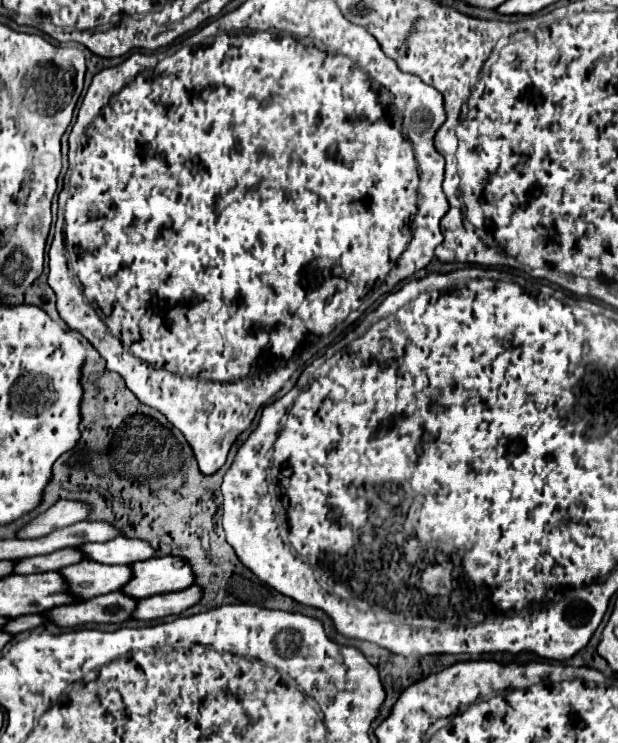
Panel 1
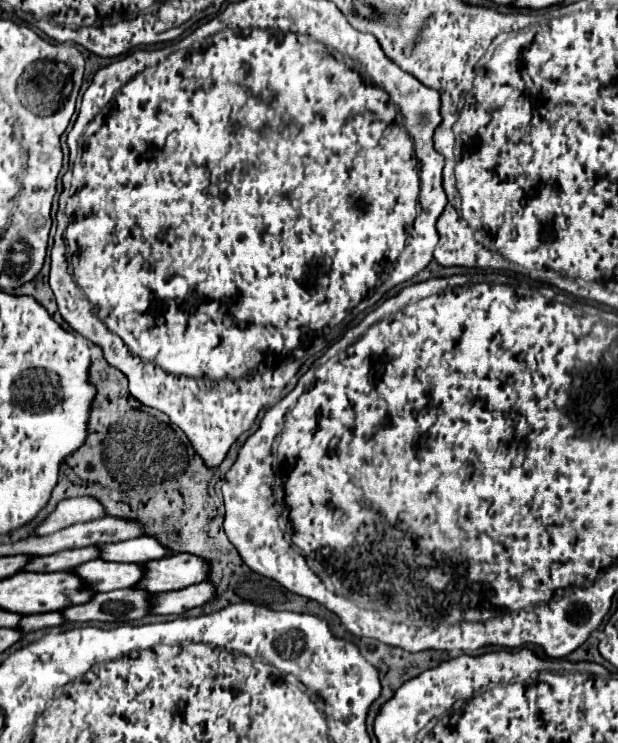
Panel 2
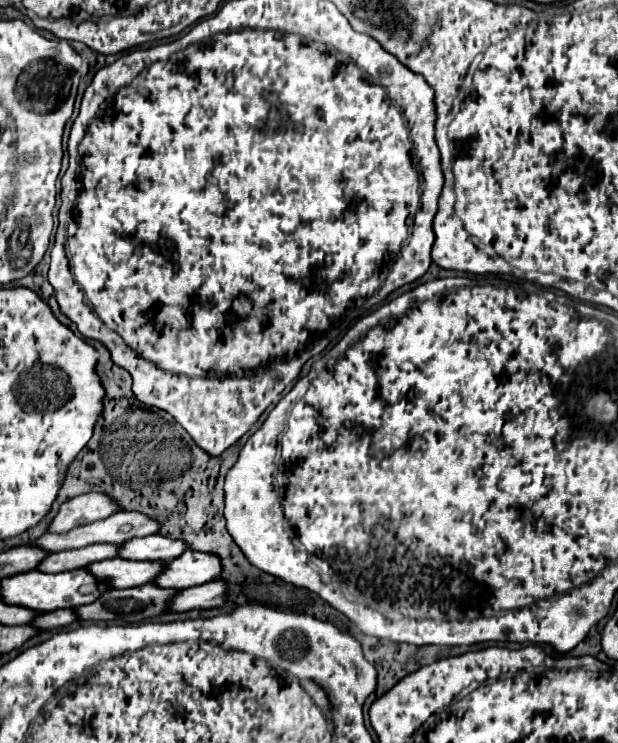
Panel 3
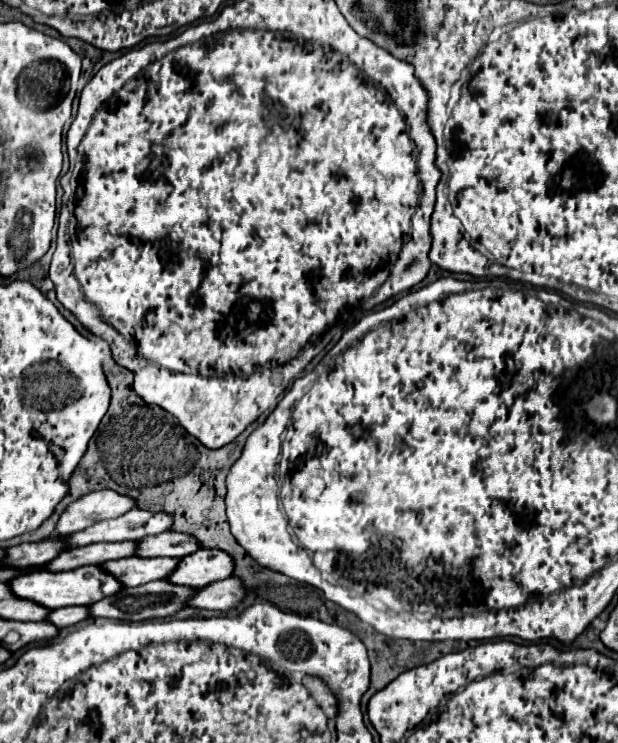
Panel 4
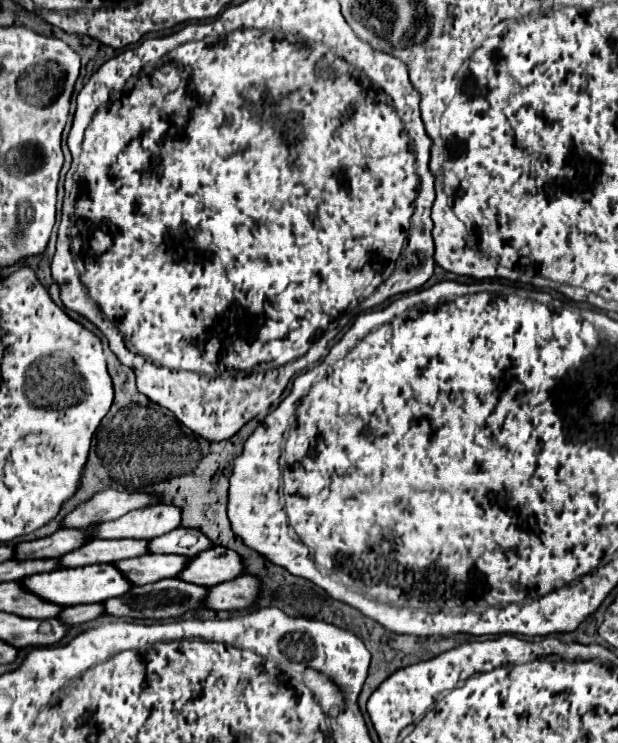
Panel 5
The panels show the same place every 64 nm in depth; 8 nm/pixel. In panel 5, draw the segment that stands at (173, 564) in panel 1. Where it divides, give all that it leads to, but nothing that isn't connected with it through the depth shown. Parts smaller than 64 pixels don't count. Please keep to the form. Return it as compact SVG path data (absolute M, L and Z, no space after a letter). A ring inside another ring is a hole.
M212 546L200 552L198 556L194 556L188 568L180 572L180 578L200 586L216 586L234 580L236 576L242 574L244 574L244 560L240 560L236 552L232 552L230 548Z

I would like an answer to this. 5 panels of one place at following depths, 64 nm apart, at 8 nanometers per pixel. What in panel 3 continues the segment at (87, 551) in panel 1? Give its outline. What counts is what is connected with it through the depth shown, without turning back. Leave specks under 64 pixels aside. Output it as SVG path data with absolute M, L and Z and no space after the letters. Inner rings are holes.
M152 534L152 536L128 540L124 544L124 548L120 548L120 558L168 562L168 560L174 560L176 556L184 554L186 550L190 550L190 548L188 548L188 544L184 544L184 540L174 540L168 536Z

